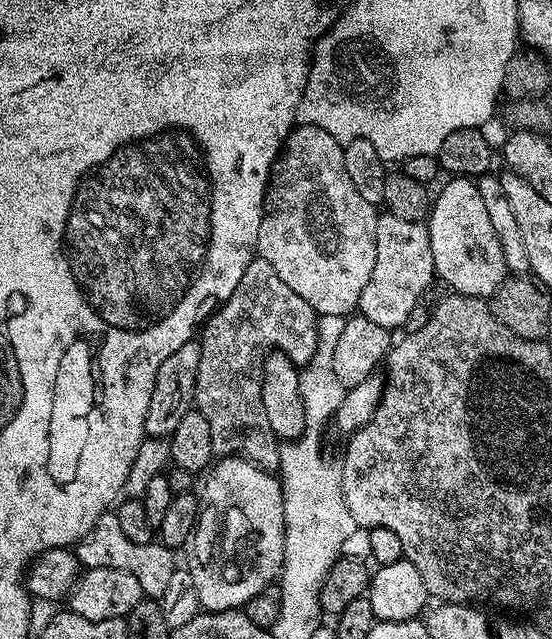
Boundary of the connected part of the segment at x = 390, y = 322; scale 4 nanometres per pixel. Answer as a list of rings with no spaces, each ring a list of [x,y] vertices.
[[[384,212],[376,220],[376,255],[374,272],[362,288],[358,307],[359,317],[382,324],[382,328],[395,331],[416,310],[420,297],[434,282],[434,252],[430,250],[428,227],[423,221],[402,220],[402,216]]]

